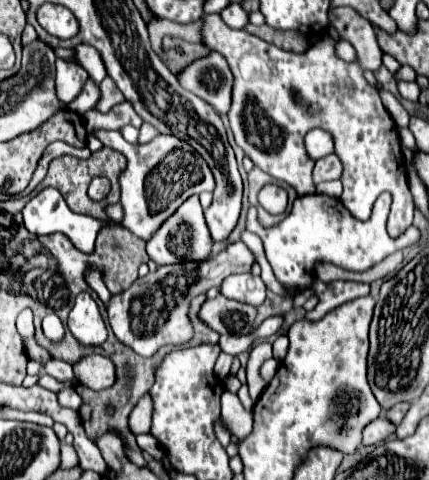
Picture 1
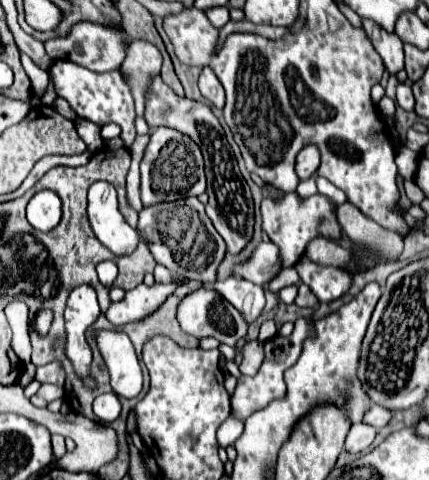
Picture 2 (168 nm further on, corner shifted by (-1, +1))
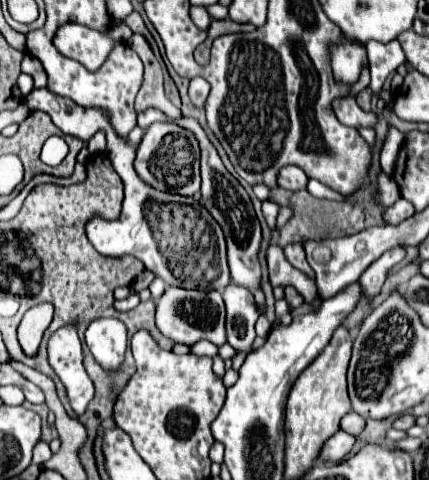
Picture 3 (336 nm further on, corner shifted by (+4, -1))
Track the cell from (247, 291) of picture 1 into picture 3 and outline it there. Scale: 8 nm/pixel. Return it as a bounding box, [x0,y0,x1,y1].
[224,284,260,370]

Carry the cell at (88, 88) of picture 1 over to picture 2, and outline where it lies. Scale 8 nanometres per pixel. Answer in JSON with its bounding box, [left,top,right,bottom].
[51,60,135,146]

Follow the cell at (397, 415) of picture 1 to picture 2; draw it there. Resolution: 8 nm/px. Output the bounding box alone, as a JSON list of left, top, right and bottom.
[363,404,393,428]

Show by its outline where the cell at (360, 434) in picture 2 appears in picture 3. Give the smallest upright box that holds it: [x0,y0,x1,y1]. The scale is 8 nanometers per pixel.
[318,430,356,462]

